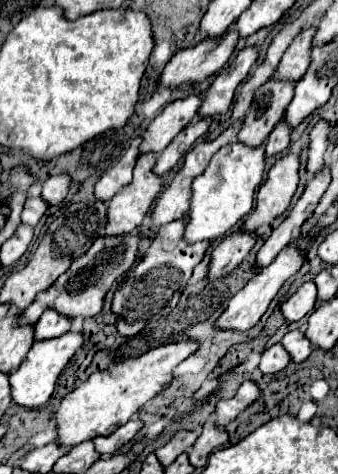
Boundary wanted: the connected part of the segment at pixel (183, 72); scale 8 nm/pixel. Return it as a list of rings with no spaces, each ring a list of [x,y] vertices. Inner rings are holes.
[[[236,22],[220,38],[208,38],[196,44],[194,48],[178,50],[172,60],[166,64],[158,90],[168,86],[178,86],[182,82],[204,82],[208,76],[216,74],[230,60],[238,44]]]

